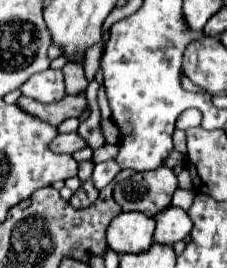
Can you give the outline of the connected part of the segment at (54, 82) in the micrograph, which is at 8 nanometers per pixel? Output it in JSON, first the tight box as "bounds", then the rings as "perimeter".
{"bounds":[20,68,66,104],"perimeter":[[[48,68],[44,72],[38,72],[38,74],[30,76],[20,86],[20,92],[22,92],[22,96],[28,96],[28,98],[38,100],[42,104],[52,104],[52,102],[62,100],[66,96],[62,70]]]}

